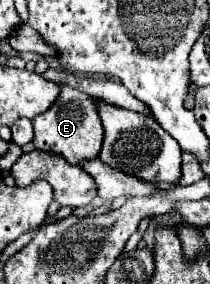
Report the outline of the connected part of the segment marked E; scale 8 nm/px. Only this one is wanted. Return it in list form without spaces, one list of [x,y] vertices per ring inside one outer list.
[[[62,85],[60,95],[52,103],[52,107],[34,119],[36,149],[54,151],[72,165],[78,165],[84,159],[98,157],[100,147],[102,147],[102,133],[104,129],[100,125],[100,115],[96,113],[96,99],[68,85]]]

